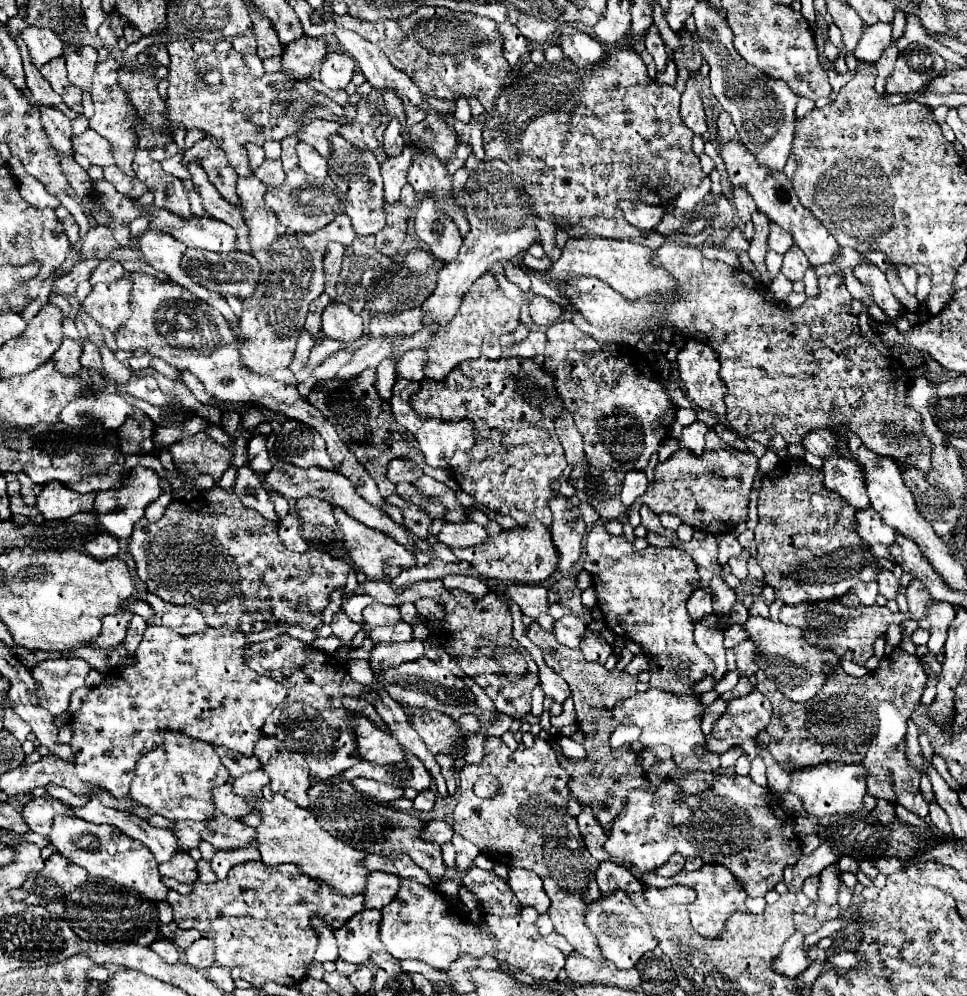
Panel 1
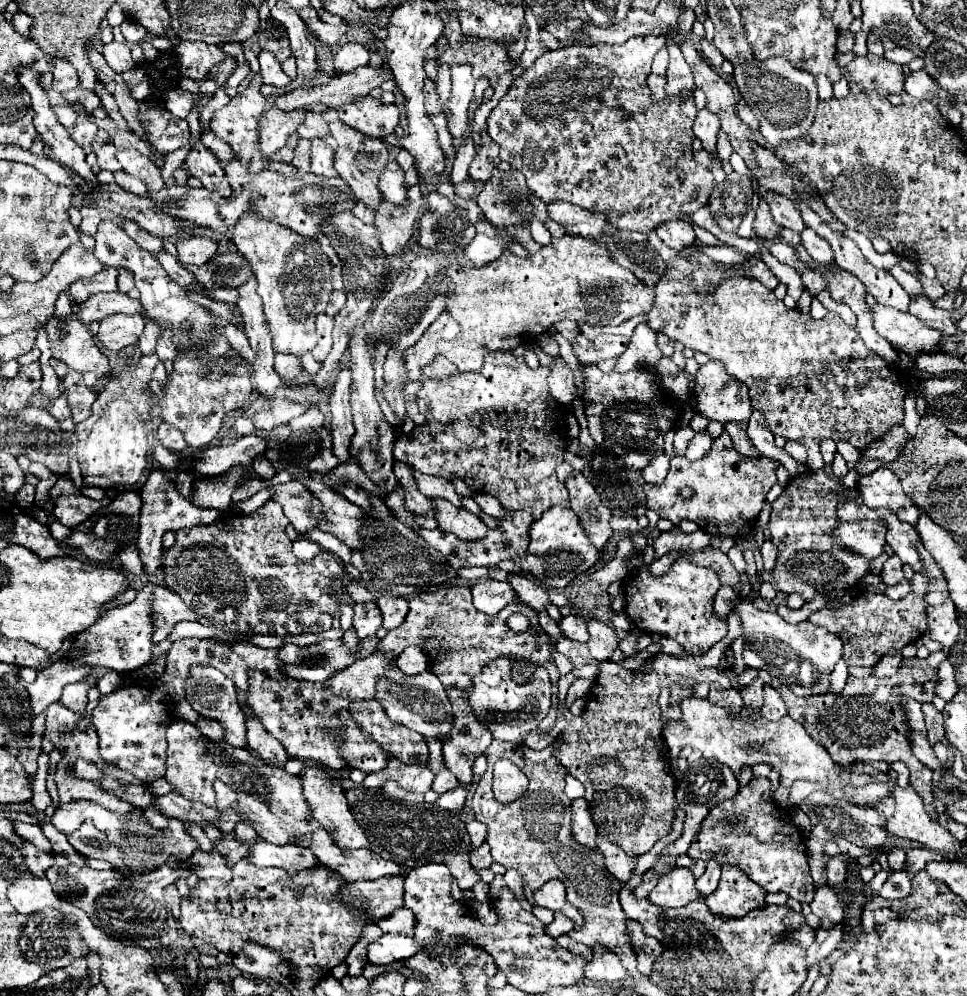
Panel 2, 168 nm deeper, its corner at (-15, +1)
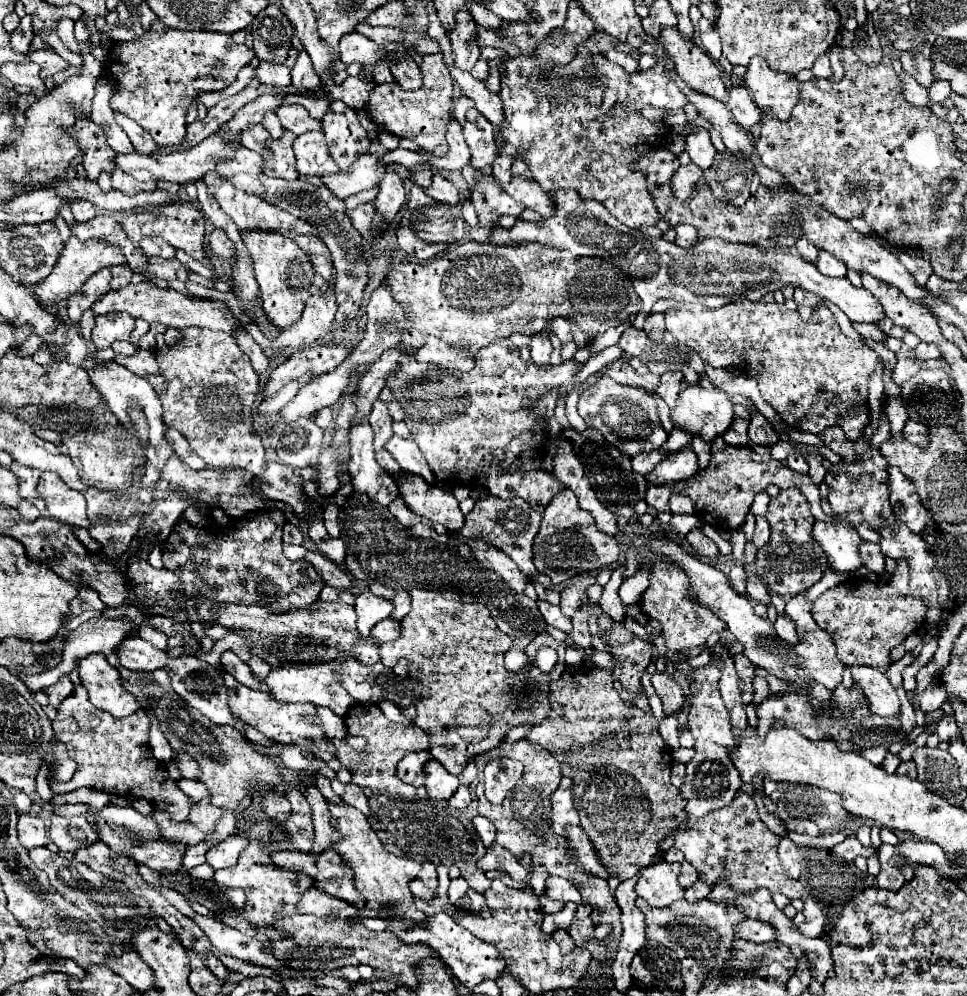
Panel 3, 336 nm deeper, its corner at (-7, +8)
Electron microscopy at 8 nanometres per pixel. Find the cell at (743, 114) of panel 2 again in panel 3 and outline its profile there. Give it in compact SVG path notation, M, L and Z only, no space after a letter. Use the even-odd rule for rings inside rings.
M745 86L731 88L727 106L729 106L731 114L733 114L733 120L737 124L741 124L743 128L747 128L747 130L751 130L761 120L761 112L759 112L757 104L751 100Z

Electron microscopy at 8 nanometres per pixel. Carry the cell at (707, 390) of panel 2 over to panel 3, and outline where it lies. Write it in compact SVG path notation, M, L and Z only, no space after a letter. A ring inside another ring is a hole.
M689 384L677 398L671 420L689 434L699 434L707 444L723 434L733 420L731 396L719 388L703 388L701 384Z

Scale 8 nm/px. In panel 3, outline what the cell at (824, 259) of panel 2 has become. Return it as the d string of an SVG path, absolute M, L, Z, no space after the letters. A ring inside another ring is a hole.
M819 248L819 256L817 256L815 266L825 276L845 276L845 272L847 272L847 266L841 260L837 260L833 254L823 250L823 248Z

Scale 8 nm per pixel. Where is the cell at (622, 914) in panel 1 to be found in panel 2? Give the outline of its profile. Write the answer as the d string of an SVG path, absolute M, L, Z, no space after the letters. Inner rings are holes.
M641 933L641 935L633 937L633 947L635 947L635 953L637 953L639 971L649 977L653 961L657 959L657 955L663 953L663 945L655 937L647 937L645 933Z

